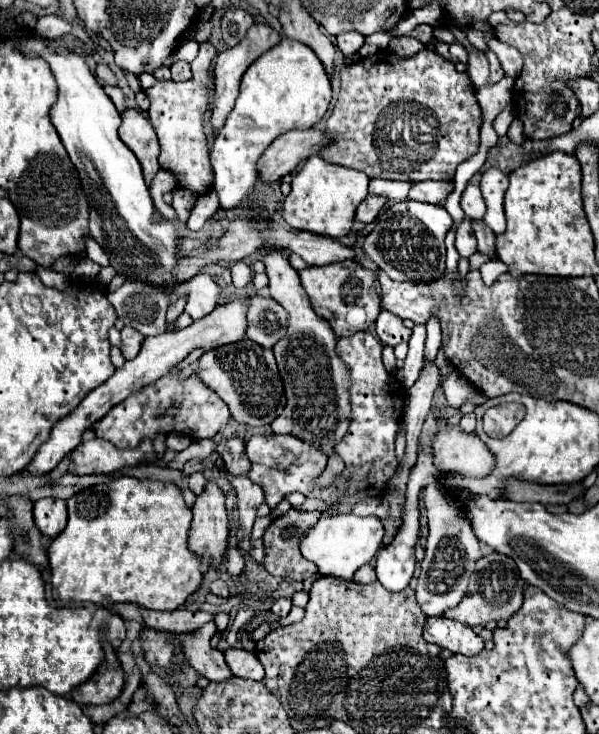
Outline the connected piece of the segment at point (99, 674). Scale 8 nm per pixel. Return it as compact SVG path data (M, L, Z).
M105 643L103 651L105 651L105 661L99 665L99 669L71 693L73 701L79 705L111 703L113 699L119 697L123 689L123 671L119 667L113 647Z

